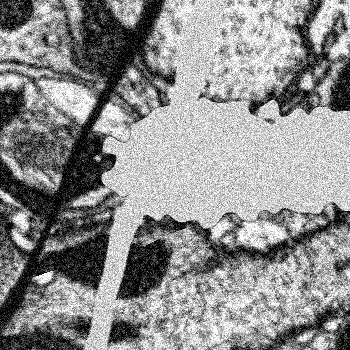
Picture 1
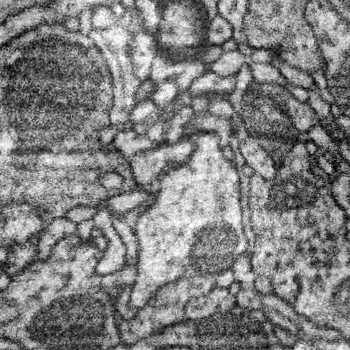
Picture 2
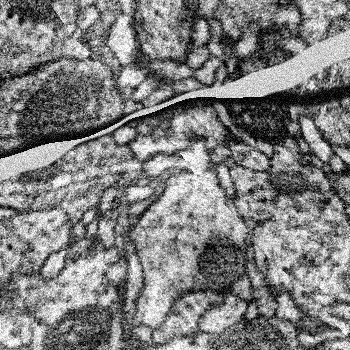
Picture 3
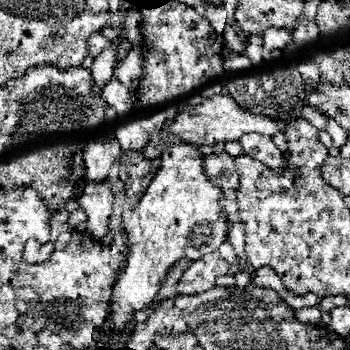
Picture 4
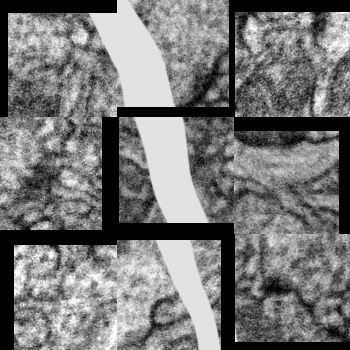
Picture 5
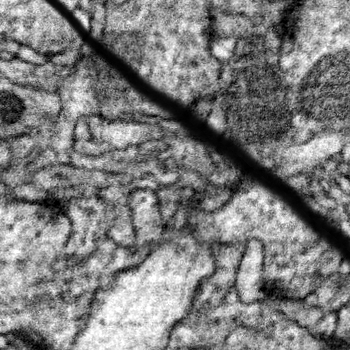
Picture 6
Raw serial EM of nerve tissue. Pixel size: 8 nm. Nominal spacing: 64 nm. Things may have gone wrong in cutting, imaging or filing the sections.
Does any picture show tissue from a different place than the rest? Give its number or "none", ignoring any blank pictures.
1

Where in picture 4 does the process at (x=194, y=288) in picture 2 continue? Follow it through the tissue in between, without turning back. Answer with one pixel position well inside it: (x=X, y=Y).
(x=168, y=289)

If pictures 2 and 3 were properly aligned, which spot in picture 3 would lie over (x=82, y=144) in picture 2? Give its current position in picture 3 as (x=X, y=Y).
(x=99, y=147)

